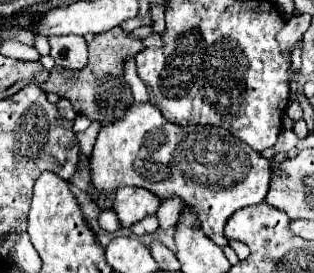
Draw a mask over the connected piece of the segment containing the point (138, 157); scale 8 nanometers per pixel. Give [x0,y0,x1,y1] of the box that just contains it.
[89,103,271,247]

